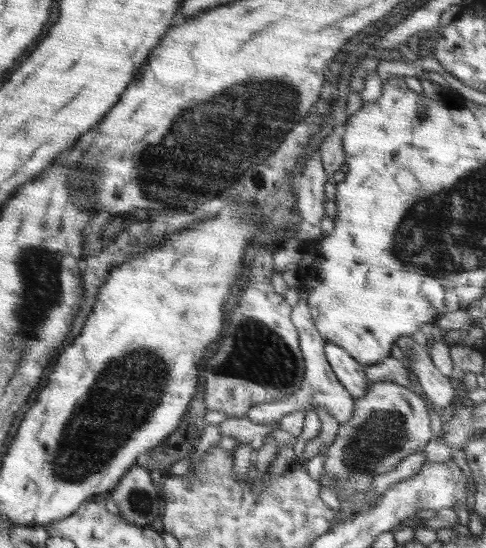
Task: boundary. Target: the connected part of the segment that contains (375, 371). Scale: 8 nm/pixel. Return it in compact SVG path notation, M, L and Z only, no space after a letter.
M385 358L379 363L366 366L365 371L368 388L378 381L394 381L405 387L415 385L412 372L407 368L405 360Z

